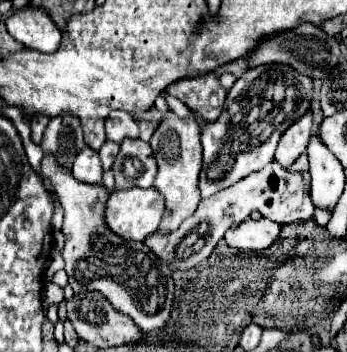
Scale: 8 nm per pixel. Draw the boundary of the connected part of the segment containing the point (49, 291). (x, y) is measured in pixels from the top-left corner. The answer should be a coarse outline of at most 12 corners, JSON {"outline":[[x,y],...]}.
{"outline":[[47,283],[44,300],[49,305],[58,305],[64,300],[63,289]]}

